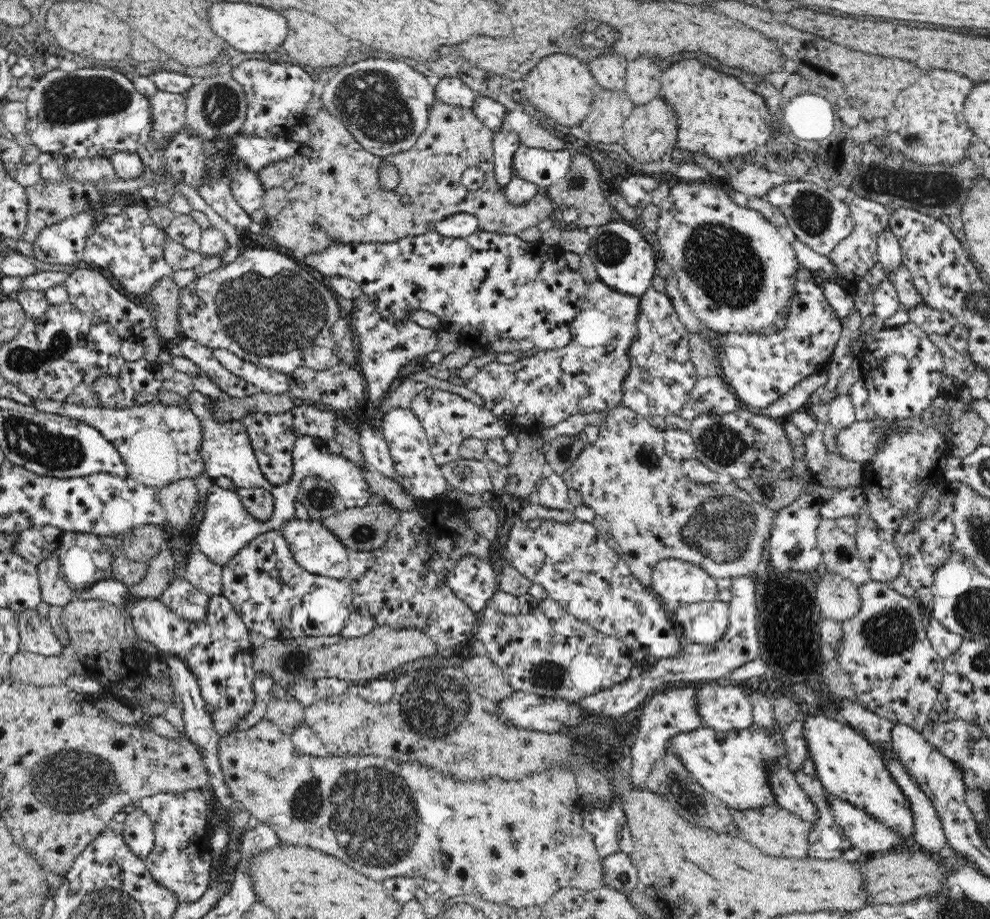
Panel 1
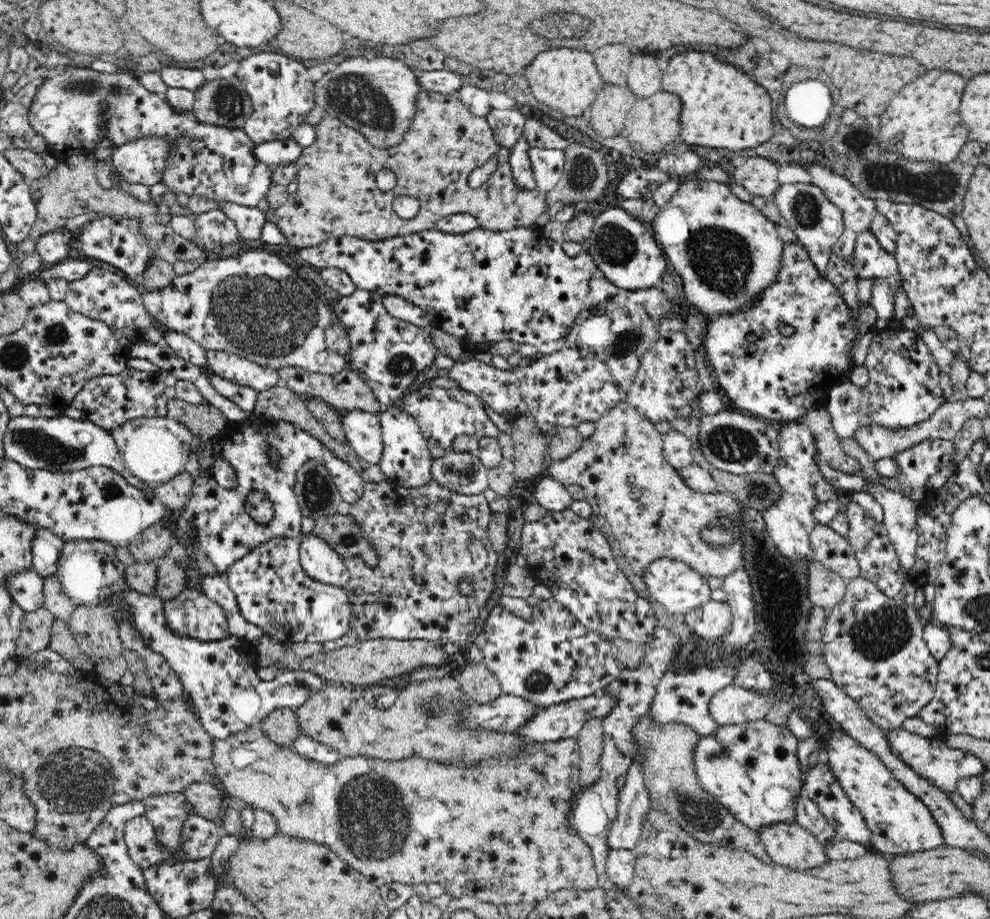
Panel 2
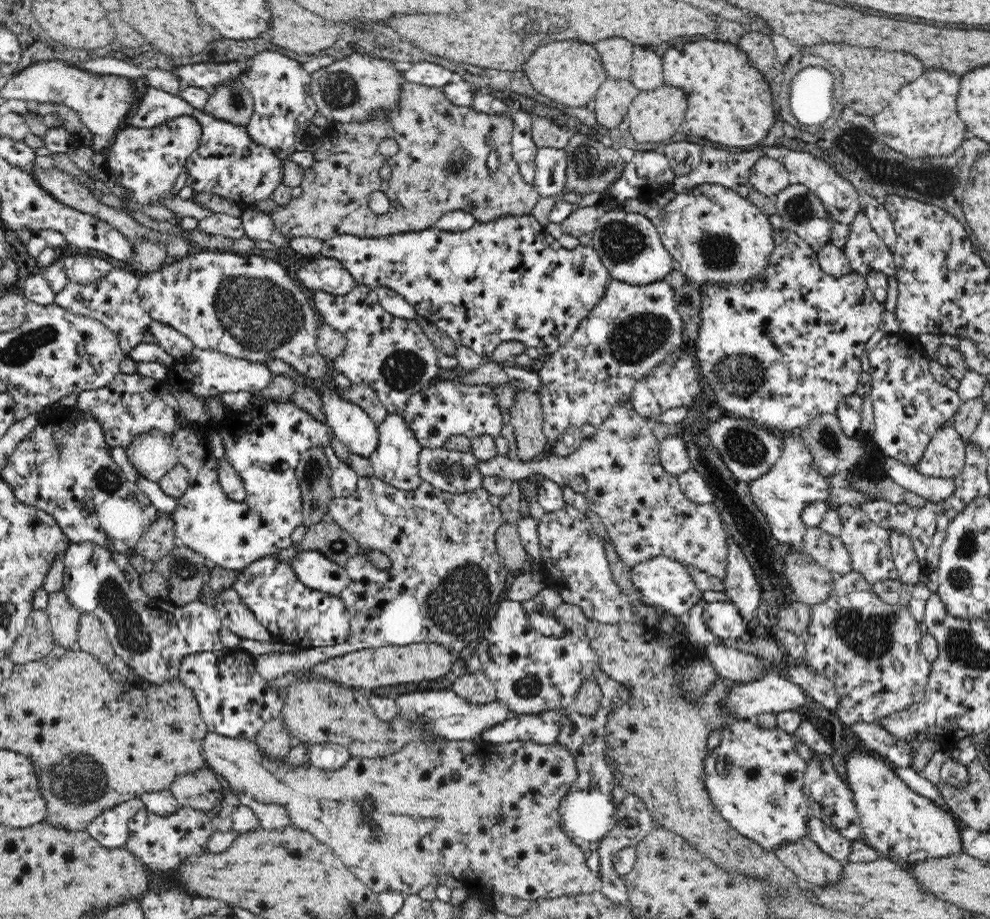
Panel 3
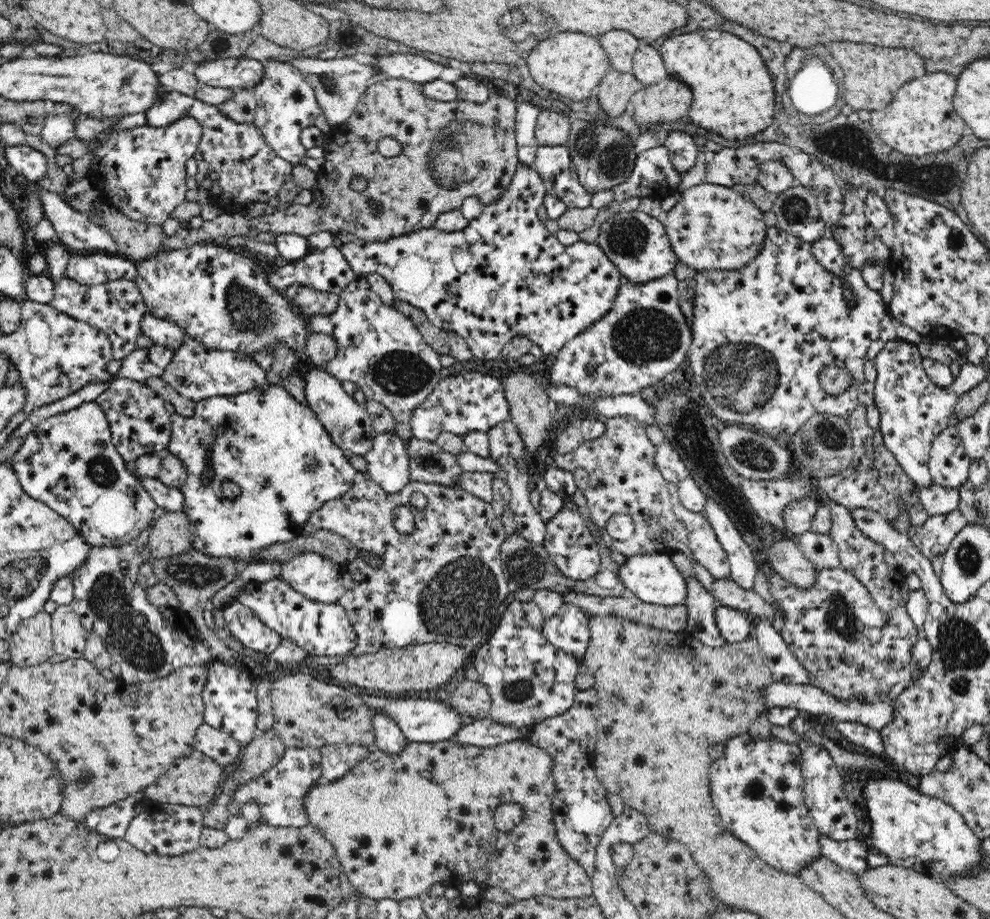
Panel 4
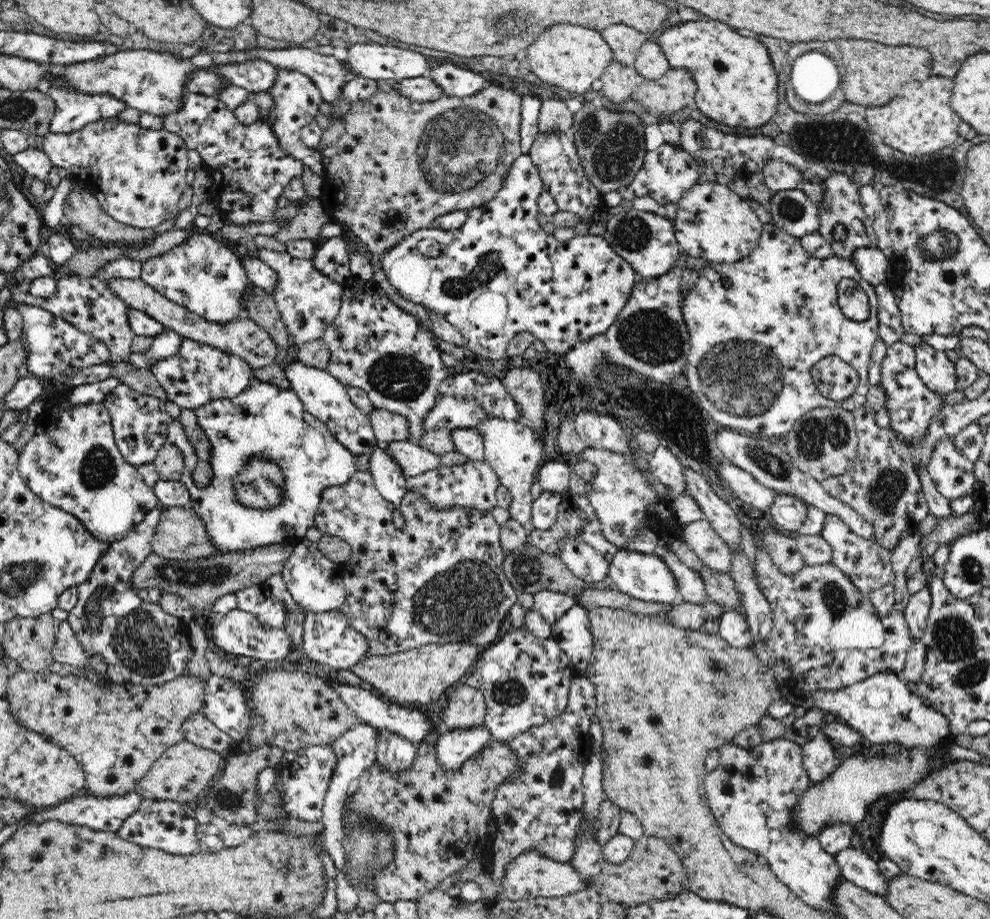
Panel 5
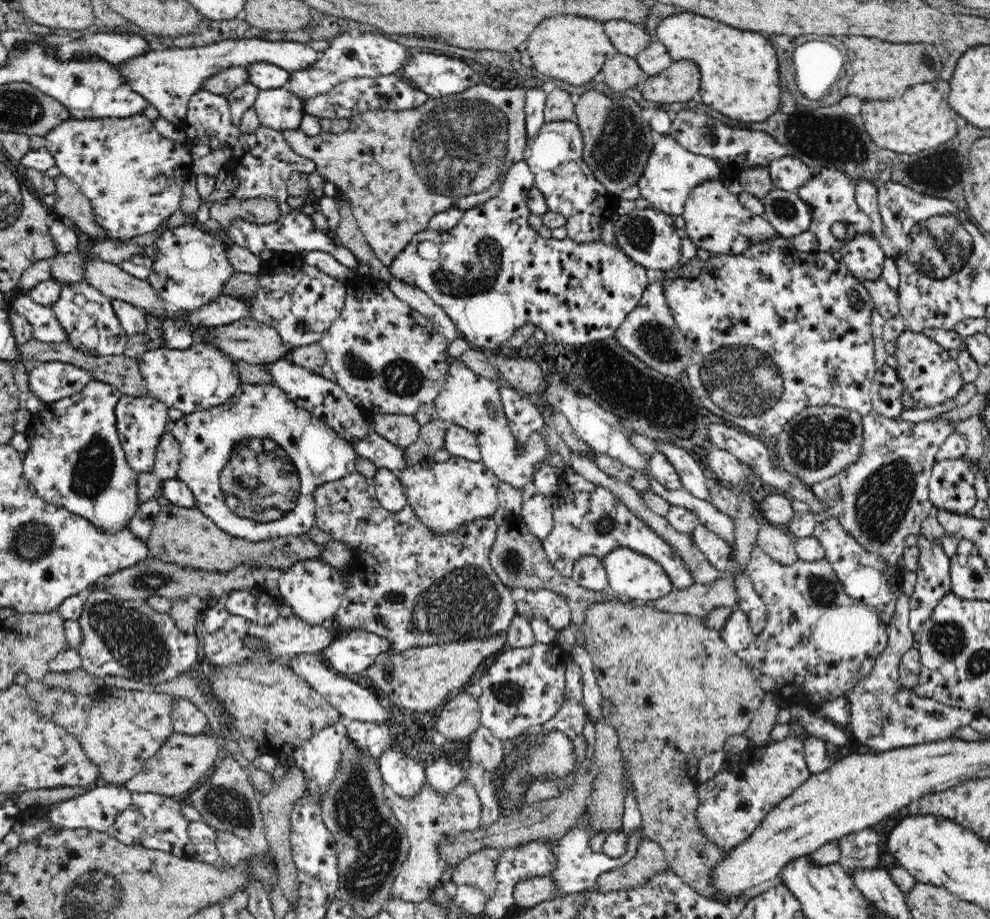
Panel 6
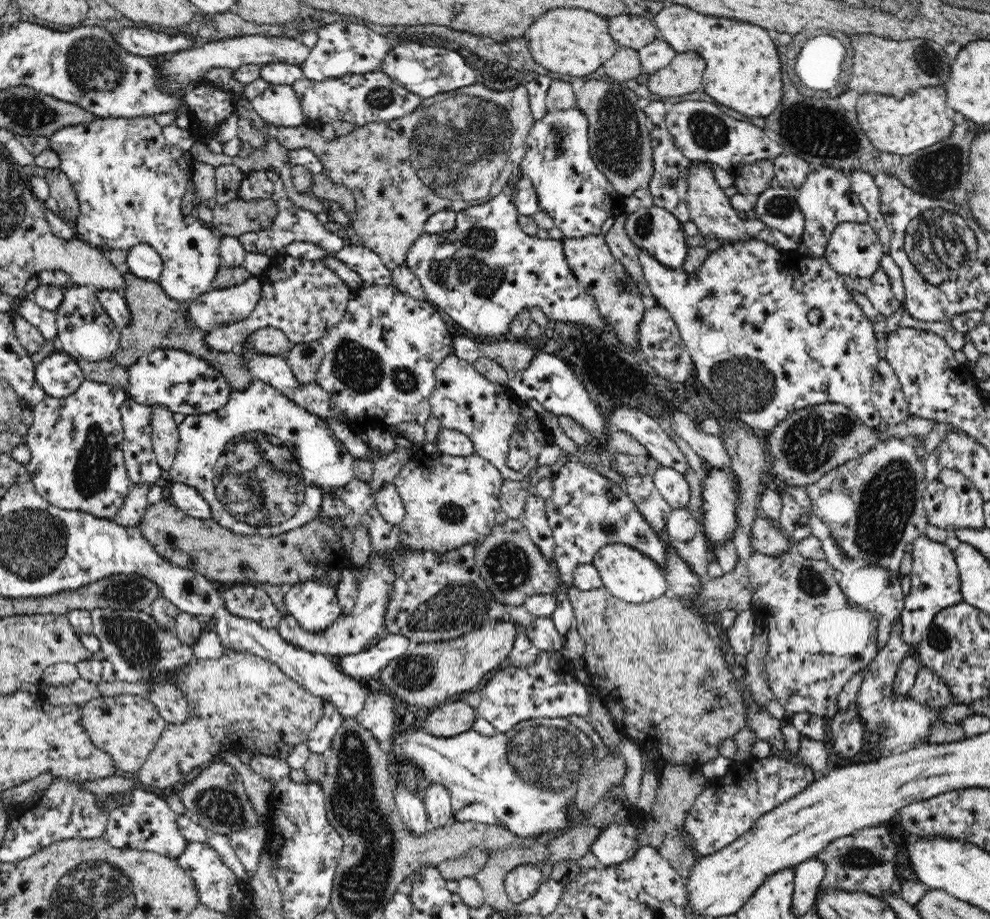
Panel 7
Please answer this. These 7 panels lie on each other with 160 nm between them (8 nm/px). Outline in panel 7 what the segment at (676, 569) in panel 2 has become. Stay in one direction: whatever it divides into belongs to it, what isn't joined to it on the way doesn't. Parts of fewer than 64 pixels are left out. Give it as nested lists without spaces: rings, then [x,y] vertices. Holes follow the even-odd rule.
[[[618,543],[603,546],[595,554],[592,563],[598,569],[603,586],[607,591],[623,601],[629,603],[650,602],[669,593],[669,584],[658,563],[630,546]]]

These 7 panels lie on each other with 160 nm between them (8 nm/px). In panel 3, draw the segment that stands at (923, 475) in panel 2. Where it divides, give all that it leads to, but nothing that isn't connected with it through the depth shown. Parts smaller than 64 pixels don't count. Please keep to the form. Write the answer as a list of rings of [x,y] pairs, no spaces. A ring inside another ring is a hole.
[[[953,427],[941,428],[926,446],[922,458],[912,464],[920,474],[954,478],[964,468],[966,443]]]

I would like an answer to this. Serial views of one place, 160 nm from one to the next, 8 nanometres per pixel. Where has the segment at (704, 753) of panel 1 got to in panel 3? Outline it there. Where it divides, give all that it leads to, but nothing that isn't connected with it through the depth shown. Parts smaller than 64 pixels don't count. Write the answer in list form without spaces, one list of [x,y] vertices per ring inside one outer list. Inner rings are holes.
[[[737,719],[732,723],[728,724],[728,726],[723,727],[721,730],[721,738],[718,745],[714,747],[708,747],[708,754],[706,754],[706,758],[704,758],[704,783],[706,787],[706,791],[708,792],[709,798],[711,802],[715,805],[715,808],[734,828],[738,831],[739,834],[746,837],[746,839],[750,839],[759,846],[762,846],[766,850],[774,850],[777,847],[783,846],[784,844],[795,842],[800,838],[806,837],[807,835],[807,824],[809,818],[809,804],[804,792],[805,786],[805,772],[807,768],[806,762],[802,759],[802,757],[798,754],[796,739],[794,735],[788,734],[784,732],[784,730],[780,730],[777,726],[771,730],[768,728],[762,727],[755,720],[746,720],[746,719]]]

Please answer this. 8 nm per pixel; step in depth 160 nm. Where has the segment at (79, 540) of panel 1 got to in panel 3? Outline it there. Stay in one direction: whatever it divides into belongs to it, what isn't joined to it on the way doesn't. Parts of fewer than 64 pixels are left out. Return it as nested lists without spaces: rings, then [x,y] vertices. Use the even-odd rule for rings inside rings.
[[[94,542],[69,543],[69,547],[65,550],[64,555],[62,556],[64,563],[64,573],[62,578],[63,591],[66,593],[70,604],[72,604],[74,608],[78,609],[80,613],[93,612],[102,621],[103,627],[109,635],[109,639],[113,645],[115,653],[120,656],[127,666],[129,666],[129,668],[133,668],[137,674],[142,676],[142,678],[145,678],[147,682],[150,682],[152,685],[161,685],[163,682],[171,681],[177,678],[178,668],[181,665],[182,656],[184,656],[184,654],[196,654],[196,652],[204,652],[204,650],[210,651],[222,649],[224,646],[220,637],[220,631],[224,628],[224,626],[221,623],[221,618],[218,616],[218,611],[215,609],[214,605],[212,606],[212,604],[207,604],[196,599],[188,602],[188,604],[184,604],[184,606],[179,606],[172,604],[165,598],[155,598],[148,596],[140,586],[141,574],[133,568],[127,558],[127,556],[131,555],[132,553],[133,552],[131,551],[127,552],[126,554],[119,553],[100,546]],[[170,614],[178,614],[178,618],[176,618],[176,622],[174,622],[174,624],[178,624],[178,620],[182,618],[182,628],[180,628],[180,626],[178,626],[178,628],[164,628],[166,624],[172,624],[172,620],[168,620],[168,618],[172,618]]]

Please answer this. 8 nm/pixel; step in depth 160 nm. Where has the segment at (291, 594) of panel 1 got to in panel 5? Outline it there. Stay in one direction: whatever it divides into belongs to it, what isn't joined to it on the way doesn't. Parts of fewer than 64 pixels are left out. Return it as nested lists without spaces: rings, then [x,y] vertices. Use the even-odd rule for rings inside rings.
[[[268,583],[249,586],[234,595],[237,598],[237,607],[256,615],[262,624],[282,630],[286,628],[289,612],[284,607],[284,603],[274,597]],[[339,609],[326,610],[326,612],[310,612],[303,610],[303,649],[305,655],[314,662],[321,671],[329,674],[338,673],[341,670],[347,673],[350,666],[354,666],[366,656],[368,641],[366,637],[352,628],[346,616]]]

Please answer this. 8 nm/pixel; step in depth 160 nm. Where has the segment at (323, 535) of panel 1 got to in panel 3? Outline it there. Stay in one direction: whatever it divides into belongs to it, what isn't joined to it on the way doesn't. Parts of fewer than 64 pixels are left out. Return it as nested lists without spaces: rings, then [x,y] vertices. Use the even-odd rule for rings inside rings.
[[[302,550],[292,560],[294,573],[304,586],[339,595],[350,580],[344,565],[330,560],[319,550]]]

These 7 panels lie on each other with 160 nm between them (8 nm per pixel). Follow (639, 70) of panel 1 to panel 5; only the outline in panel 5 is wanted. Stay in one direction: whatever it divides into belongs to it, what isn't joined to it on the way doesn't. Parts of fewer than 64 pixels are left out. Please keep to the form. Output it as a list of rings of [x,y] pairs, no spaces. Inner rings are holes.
[[[648,39],[636,56],[634,68],[645,79],[655,81],[664,76],[671,66],[660,45]]]

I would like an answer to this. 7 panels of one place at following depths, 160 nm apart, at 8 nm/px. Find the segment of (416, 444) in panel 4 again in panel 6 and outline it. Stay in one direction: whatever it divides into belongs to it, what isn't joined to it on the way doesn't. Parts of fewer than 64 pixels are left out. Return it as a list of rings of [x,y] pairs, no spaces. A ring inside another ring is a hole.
[[[371,432],[366,440],[352,445],[358,456],[366,457],[377,467],[383,466],[396,473],[401,473],[412,466],[407,462],[404,448],[392,444],[374,432]]]

